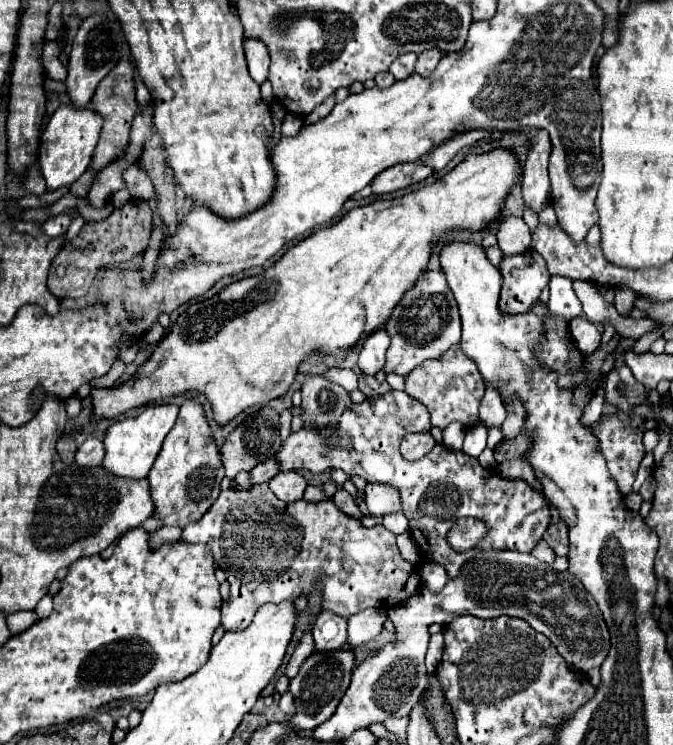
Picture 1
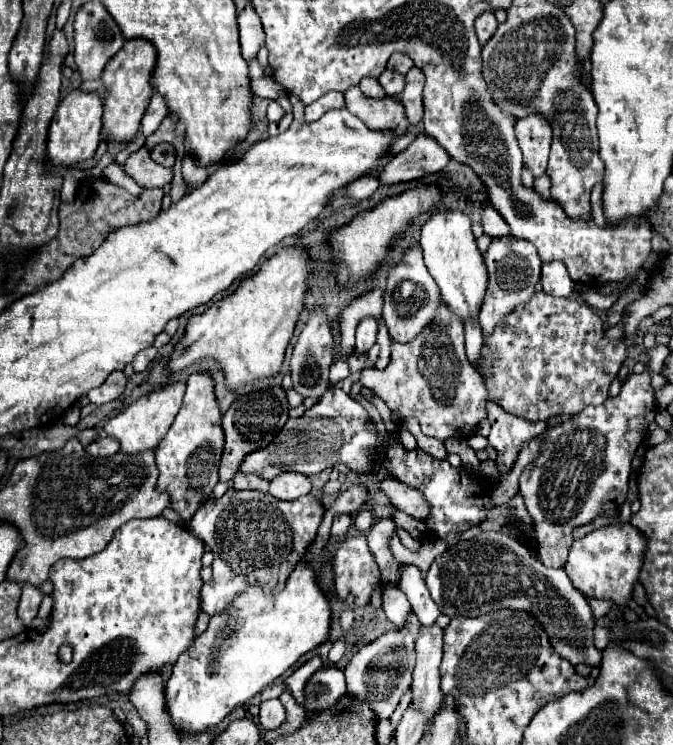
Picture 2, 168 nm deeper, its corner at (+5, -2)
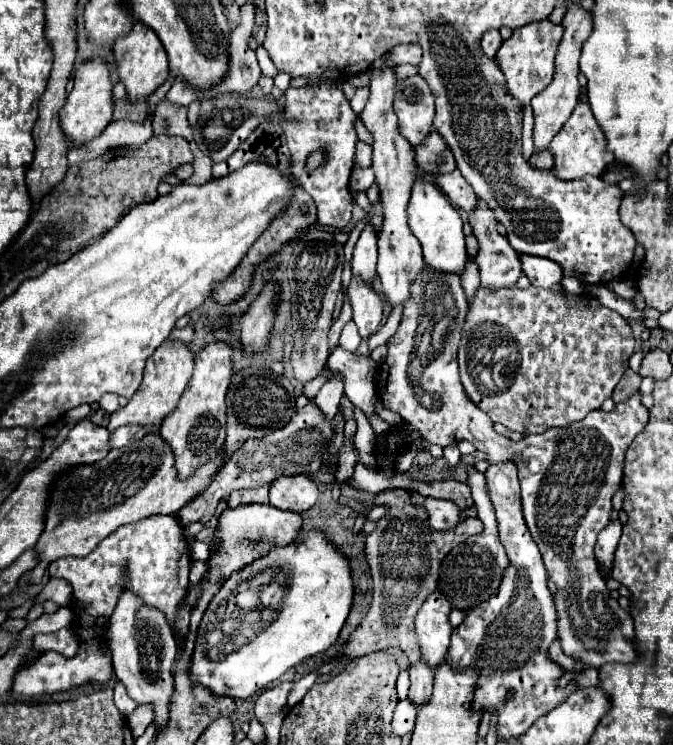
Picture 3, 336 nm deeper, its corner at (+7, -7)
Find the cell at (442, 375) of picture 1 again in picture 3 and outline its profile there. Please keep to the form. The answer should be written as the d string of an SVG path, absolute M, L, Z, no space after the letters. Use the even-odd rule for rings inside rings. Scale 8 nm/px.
M424 263L424 271L420 279L412 281L412 299L404 305L404 315L398 325L398 331L388 339L388 355L378 367L378 393L382 401L396 411L406 423L414 425L420 435L428 443L436 443L440 447L457 444L459 441L470 441L478 451L486 455L486 461L504 463L504 459L516 459L518 477L522 485L522 511L526 525L536 541L546 571L556 583L554 603L558 609L558 639L562 643L562 651L580 659L580 663L590 667L600 667L604 663L620 661L632 663L636 661L634 651L634 621L632 617L618 605L616 599L610 597L604 577L598 571L598 563L594 557L596 535L608 525L612 511L612 495L618 491L624 469L624 455L632 439L646 427L648 409L640 403L640 395L632 395L628 401L618 403L612 411L592 411L582 421L570 423L568 427L552 427L540 435L524 435L520 439L510 439L494 431L494 423L490 417L478 409L464 393L458 375L458 341L460 327L464 325L464 317L468 311L468 299L464 295L462 283L458 275L444 275L444 271L432 271ZM568 547L568 555L560 549Z

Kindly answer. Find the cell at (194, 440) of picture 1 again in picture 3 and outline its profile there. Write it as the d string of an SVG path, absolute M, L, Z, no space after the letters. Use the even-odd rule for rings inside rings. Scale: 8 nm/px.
M212 341L206 345L194 361L194 373L184 389L184 395L172 415L160 425L162 439L174 449L176 469L180 479L186 479L194 469L216 457L216 451L226 439L226 391L232 377L232 347L224 341Z

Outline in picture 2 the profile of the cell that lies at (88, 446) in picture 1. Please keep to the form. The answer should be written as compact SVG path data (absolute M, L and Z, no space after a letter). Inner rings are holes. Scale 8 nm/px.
M102 436L94 442L90 442L90 446L84 446L86 454L94 456L94 458L106 458L106 456L112 456L118 452L118 442L110 436Z

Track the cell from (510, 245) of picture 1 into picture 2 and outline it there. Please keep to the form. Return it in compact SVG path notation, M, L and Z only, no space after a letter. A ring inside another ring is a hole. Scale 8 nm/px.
M486 206L484 208L484 216L482 216L482 228L488 236L492 238L502 238L506 234L510 234L510 226L506 226L504 218L492 208L492 206Z

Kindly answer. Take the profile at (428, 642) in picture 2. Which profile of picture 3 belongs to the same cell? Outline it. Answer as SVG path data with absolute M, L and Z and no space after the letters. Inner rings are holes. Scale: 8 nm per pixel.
M434 591L422 603L416 615L416 639L420 643L420 653L432 669L436 669L440 661L444 661L450 645L450 633L454 629L448 619L450 611L452 605L448 603L448 599L444 599L440 591Z

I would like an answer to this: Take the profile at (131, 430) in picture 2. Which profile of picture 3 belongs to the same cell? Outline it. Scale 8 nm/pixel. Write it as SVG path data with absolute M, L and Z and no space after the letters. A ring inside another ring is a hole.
M168 337L152 355L152 359L146 361L146 369L144 369L144 379L136 391L136 395L130 397L130 401L126 403L126 407L122 407L120 411L112 413L110 423L108 423L108 431L118 429L120 425L152 425L152 423L162 423L164 417L168 413L174 411L174 407L180 401L182 391L186 389L190 375L192 375L192 367L194 367L194 355L190 351L190 347L174 337Z

